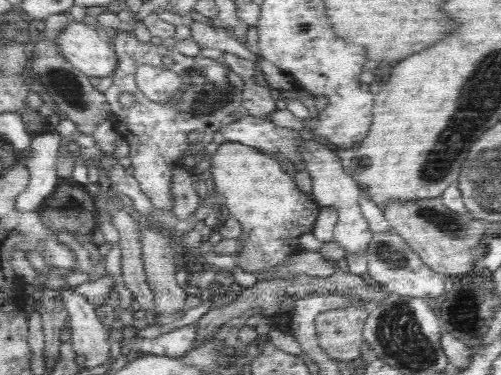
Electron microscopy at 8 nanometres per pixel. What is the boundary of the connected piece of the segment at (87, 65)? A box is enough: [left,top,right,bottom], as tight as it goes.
[54,21,118,81]

